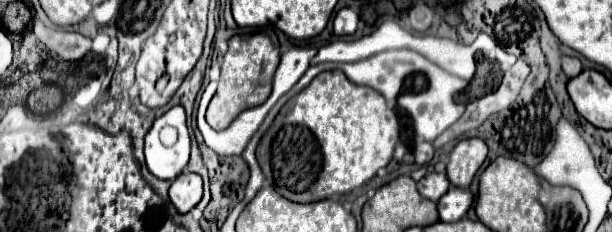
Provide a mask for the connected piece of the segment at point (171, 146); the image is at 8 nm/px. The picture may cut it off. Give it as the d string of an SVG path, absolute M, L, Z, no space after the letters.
M171 107L155 119L145 135L145 163L159 179L175 179L189 163L189 131L185 109Z

